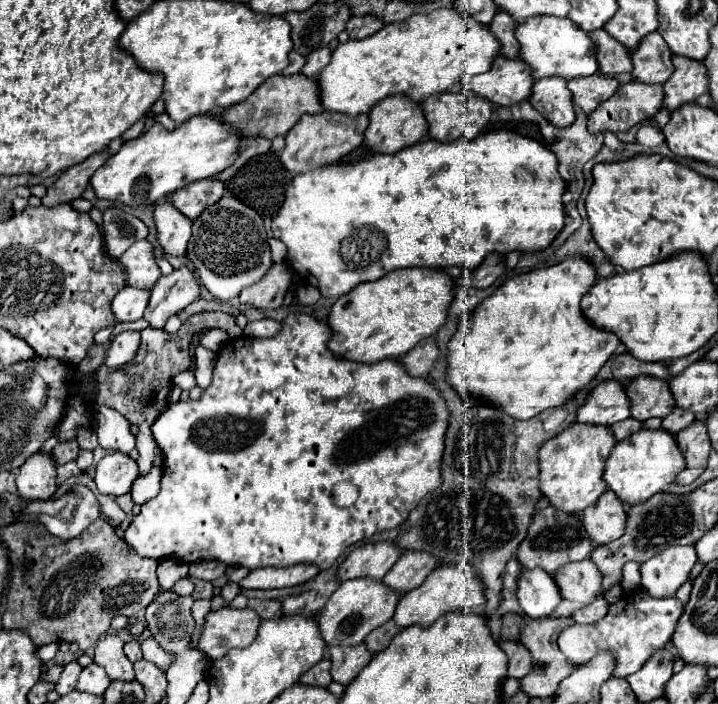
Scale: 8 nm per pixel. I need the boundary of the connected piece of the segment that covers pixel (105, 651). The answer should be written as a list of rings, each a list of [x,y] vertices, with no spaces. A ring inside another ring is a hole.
[[[104,635],[98,641],[94,661],[106,669],[110,679],[134,681],[134,663],[124,655],[124,641],[118,635]]]

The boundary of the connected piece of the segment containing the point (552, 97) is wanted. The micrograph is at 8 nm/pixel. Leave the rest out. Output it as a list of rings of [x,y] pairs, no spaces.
[[[562,77],[538,79],[532,87],[532,107],[556,127],[568,127],[574,121],[572,97]]]

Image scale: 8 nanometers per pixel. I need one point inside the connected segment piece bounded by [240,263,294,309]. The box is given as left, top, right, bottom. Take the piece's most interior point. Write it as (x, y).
(270, 291)

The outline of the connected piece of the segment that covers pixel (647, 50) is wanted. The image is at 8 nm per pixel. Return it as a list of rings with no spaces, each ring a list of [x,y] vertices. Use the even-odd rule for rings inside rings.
[[[658,31],[642,39],[640,47],[632,53],[632,61],[632,75],[642,83],[664,83],[674,73],[670,47],[666,41],[662,41],[662,35]]]

